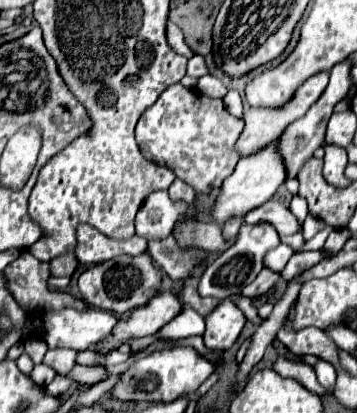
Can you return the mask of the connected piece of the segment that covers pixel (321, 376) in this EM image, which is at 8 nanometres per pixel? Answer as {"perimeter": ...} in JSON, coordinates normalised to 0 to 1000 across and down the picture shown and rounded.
{"perimeter":[[[885,877],[880,881],[880,901],[891,925],[913,939],[913,944],[936,944],[936,925],[941,925],[941,896],[930,881],[919,877]]]}

